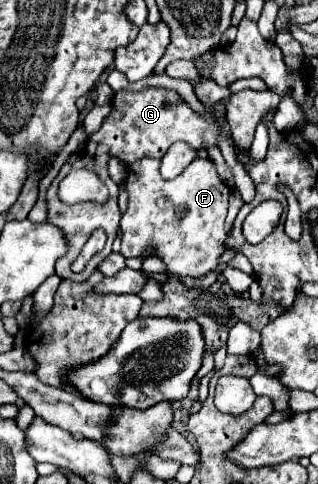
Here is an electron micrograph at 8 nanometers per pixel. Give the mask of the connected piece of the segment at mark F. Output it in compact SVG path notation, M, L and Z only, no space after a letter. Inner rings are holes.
M139 159L131 165L127 165L125 171L125 189L129 193L129 209L121 219L123 239L121 239L121 255L123 257L145 257L155 255L165 263L167 273L179 275L179 277L203 277L209 271L219 267L219 257L225 251L225 231L223 221L227 217L227 199L229 199L229 187L219 179L215 171L215 163L209 159L195 159L181 175L167 181L159 173L159 159ZM205 225L205 237L207 227L209 237L221 237L213 243L219 245L201 245L201 229Z

